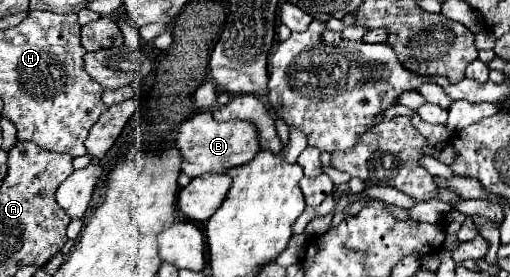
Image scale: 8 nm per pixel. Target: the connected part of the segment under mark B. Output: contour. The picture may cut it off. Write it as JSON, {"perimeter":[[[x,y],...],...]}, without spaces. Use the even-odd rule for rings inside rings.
{"perimeter":[[[197,113],[195,117],[187,119],[179,133],[177,133],[177,147],[183,153],[181,171],[187,173],[191,179],[199,177],[203,173],[225,173],[231,167],[243,165],[251,161],[259,151],[259,139],[257,129],[247,121],[227,121],[217,123],[211,113]]]}

